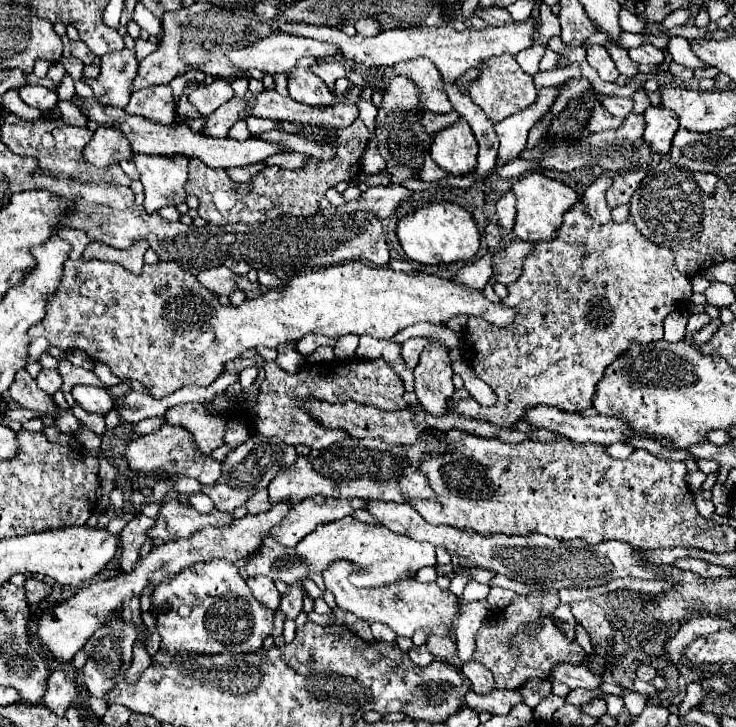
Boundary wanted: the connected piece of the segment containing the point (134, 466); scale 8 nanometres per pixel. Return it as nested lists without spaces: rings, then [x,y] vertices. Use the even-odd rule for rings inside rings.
[[[161,426],[159,430],[129,440],[125,446],[125,460],[131,470],[145,472],[145,474],[167,474],[171,478],[189,476],[199,480],[203,486],[215,486],[221,476],[221,462],[213,458],[191,458],[191,434],[183,430],[183,426]]]

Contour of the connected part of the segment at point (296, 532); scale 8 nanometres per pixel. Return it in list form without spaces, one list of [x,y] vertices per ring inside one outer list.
[[[325,496],[305,498],[303,502],[295,504],[291,508],[291,514],[287,514],[287,518],[283,518],[283,522],[275,526],[275,530],[267,536],[277,538],[277,542],[283,542],[285,546],[295,546],[319,524],[341,520],[345,516],[351,516],[355,510],[367,510],[367,500],[335,500]]]

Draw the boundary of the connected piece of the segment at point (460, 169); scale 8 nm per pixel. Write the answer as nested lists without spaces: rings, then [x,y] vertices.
[[[461,120],[433,138],[429,154],[449,176],[463,176],[475,170],[477,140],[467,122]]]

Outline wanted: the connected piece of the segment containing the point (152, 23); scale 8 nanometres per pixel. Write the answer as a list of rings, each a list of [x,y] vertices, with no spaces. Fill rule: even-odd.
[[[137,2],[135,12],[133,12],[133,20],[141,26],[141,30],[145,30],[151,36],[159,34],[159,18],[153,16],[141,2]]]

